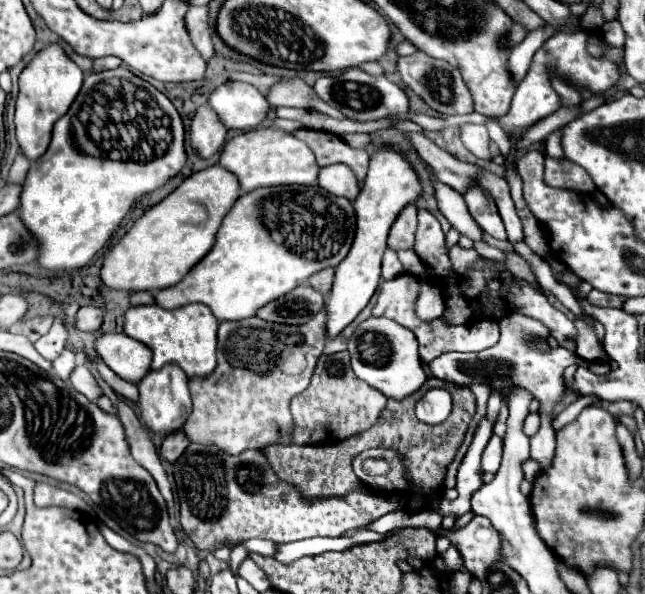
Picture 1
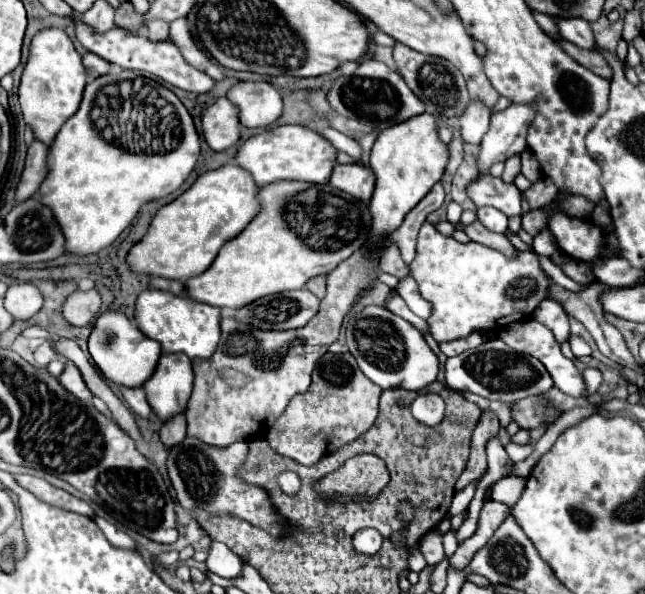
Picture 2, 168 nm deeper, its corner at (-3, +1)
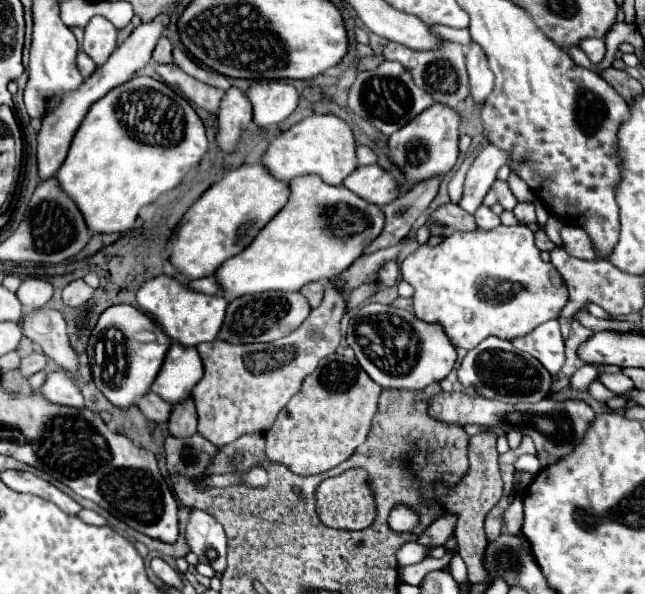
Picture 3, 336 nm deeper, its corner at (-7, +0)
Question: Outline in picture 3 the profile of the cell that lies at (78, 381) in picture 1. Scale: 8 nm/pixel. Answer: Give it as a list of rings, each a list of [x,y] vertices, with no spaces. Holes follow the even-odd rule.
[[[53,372],[47,374],[43,386],[39,388],[39,394],[59,406],[73,406],[73,408],[83,408],[83,396],[75,382],[65,374],[65,372]]]

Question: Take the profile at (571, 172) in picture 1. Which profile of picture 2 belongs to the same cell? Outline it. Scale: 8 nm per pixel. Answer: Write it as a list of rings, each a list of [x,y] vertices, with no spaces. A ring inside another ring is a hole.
[[[549,177],[539,179],[537,183],[533,183],[533,185],[525,191],[525,197],[527,197],[531,209],[543,207],[543,205],[555,201],[555,195],[557,195],[557,187],[555,187],[555,183],[553,183]]]

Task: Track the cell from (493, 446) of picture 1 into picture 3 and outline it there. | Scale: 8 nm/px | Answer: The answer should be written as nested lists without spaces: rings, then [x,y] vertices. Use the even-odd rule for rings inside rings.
[[[447,512],[443,518],[435,520],[435,524],[429,526],[421,538],[417,538],[417,542],[423,546],[443,546],[443,542],[451,536],[451,530],[455,530],[455,516]]]

